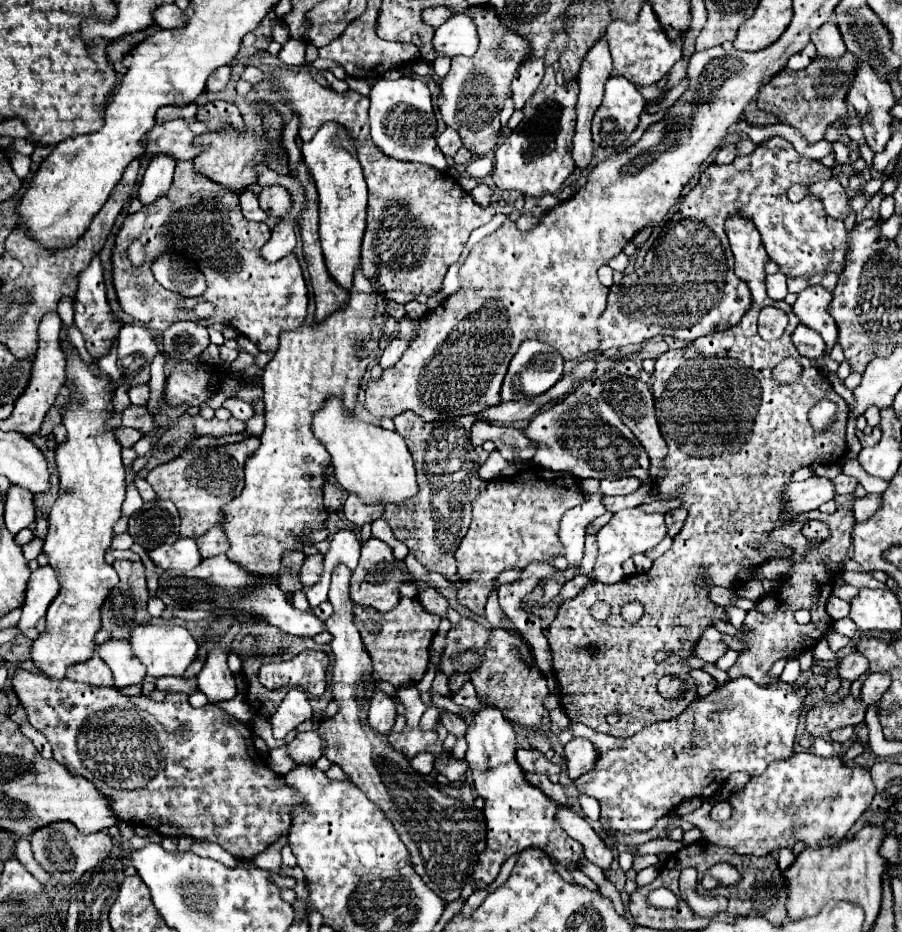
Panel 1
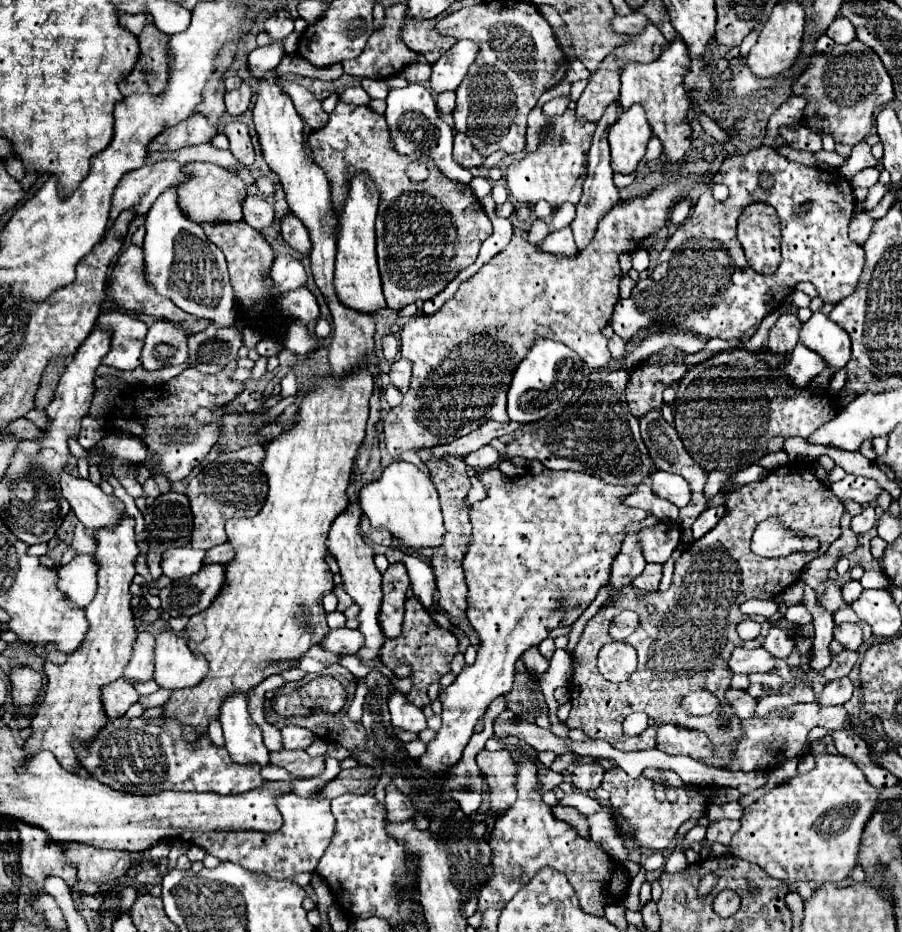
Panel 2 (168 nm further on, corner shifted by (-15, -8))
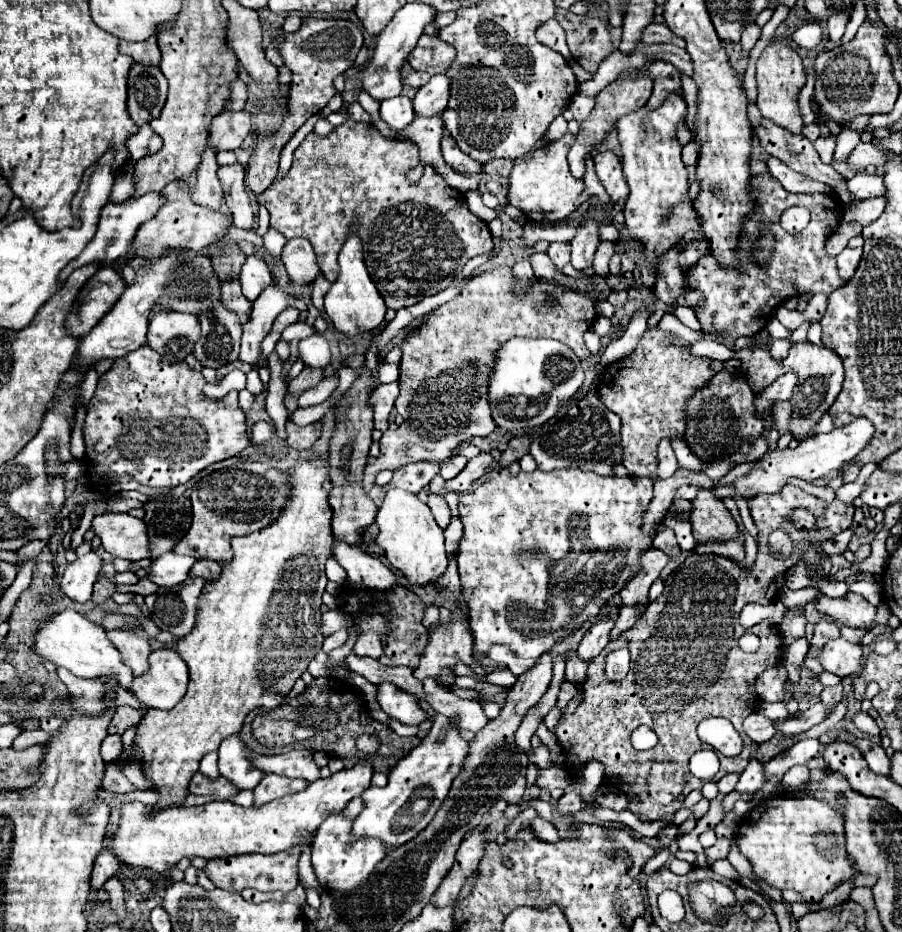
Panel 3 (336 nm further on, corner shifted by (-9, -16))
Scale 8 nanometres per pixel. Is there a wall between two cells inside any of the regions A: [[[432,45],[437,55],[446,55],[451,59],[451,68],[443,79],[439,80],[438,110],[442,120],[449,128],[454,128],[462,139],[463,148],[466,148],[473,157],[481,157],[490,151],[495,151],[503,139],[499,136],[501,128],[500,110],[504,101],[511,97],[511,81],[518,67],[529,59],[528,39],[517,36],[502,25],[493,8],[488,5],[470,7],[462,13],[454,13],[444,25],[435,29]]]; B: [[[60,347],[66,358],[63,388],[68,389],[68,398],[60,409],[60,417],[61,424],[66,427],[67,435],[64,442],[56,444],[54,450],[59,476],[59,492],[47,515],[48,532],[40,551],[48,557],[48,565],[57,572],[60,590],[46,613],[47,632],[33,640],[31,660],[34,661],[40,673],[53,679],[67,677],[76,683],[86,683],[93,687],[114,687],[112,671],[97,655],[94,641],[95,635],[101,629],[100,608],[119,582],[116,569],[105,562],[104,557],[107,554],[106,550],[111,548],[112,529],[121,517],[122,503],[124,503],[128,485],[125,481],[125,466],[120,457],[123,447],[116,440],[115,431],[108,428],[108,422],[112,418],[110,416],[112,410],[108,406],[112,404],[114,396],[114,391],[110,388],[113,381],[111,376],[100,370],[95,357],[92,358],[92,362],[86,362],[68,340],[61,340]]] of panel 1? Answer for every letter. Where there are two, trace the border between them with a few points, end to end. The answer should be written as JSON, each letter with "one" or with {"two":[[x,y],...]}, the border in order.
{"A":{"two":[[469,10],[468,14],[475,24],[478,46],[471,55],[459,54],[451,59]]},"B":{"two":[[95,649],[89,658],[74,662],[65,671],[66,676]]}}

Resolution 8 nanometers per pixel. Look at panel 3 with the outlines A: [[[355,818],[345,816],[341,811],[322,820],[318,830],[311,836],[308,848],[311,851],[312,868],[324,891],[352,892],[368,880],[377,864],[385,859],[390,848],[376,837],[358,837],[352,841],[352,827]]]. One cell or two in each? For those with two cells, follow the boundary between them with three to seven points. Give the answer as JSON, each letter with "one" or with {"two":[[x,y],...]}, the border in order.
{"A":"one"}

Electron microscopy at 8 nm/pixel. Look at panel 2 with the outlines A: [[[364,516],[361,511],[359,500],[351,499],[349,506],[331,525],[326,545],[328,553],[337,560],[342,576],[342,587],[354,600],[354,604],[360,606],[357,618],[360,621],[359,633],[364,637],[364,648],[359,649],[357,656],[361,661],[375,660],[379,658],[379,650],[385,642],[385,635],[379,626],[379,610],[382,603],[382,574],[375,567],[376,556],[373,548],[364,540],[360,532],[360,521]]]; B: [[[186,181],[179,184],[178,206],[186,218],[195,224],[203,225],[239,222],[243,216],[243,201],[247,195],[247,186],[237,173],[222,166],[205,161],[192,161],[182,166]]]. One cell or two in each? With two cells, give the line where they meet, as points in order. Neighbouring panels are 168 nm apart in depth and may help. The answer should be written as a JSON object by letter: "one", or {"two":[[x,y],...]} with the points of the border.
{"A":"one","B":"one"}

